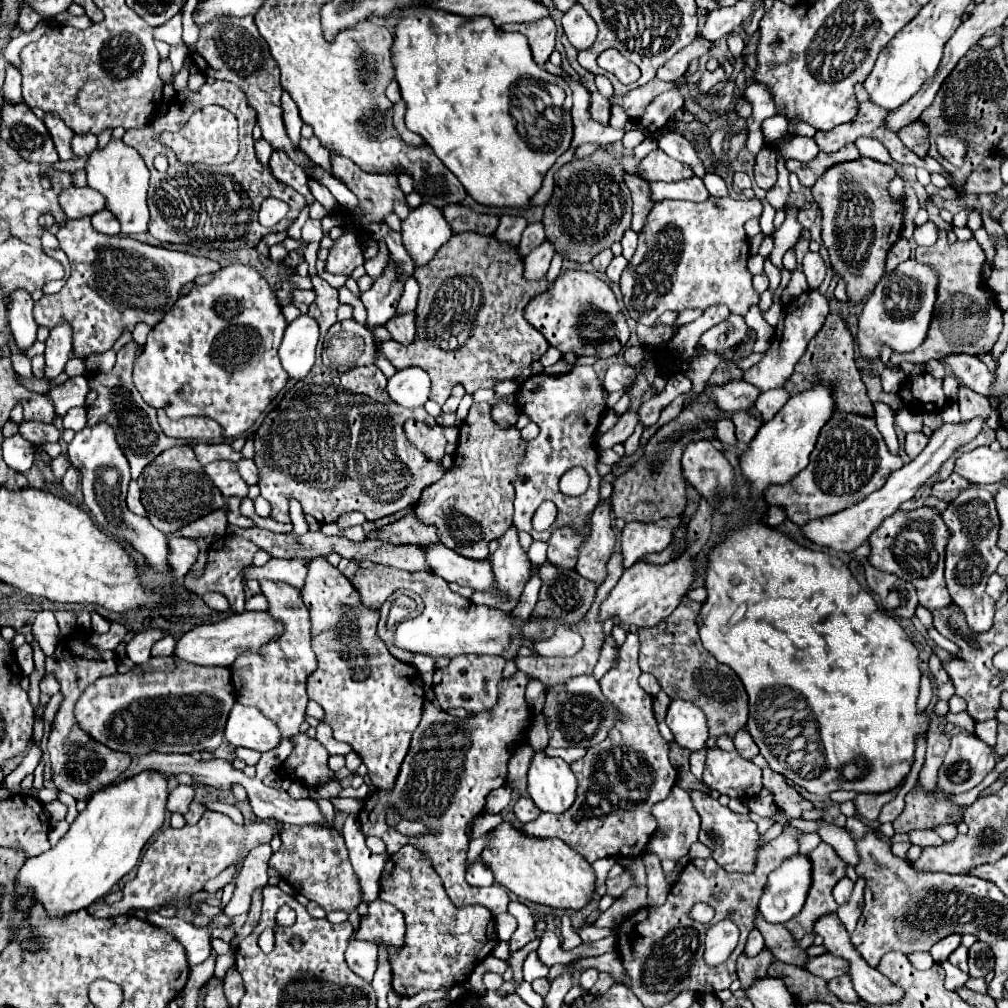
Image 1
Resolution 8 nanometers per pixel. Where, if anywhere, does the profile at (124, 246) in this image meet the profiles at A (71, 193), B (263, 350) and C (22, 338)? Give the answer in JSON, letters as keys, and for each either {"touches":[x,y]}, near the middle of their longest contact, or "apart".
{"A":{"touches":[78,218]},"B":{"touches":[166,313]},"C":{"touches":[33,316]}}

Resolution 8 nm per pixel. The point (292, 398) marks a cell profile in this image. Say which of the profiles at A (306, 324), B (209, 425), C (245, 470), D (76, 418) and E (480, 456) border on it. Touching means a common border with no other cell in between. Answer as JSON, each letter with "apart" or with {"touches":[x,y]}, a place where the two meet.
{"A":{"touches":[315,347]},"B":"apart","C":{"touches":[257,469]},"D":"apart","E":{"touches":[430,484]}}

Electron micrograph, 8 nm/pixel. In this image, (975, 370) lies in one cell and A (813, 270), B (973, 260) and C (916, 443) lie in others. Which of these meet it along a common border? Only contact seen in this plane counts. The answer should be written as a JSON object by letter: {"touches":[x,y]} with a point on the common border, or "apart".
{"A":"apart","B":{"touches":[961,352]},"C":"apart"}

